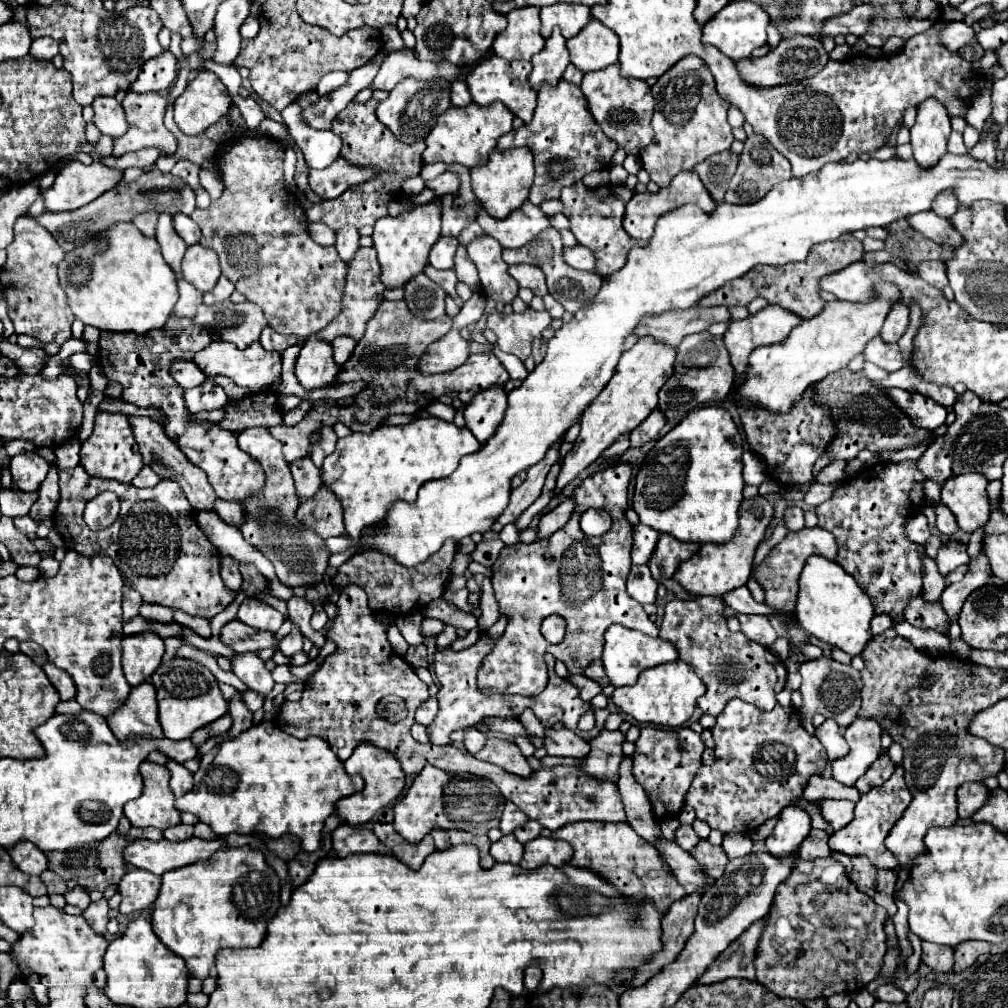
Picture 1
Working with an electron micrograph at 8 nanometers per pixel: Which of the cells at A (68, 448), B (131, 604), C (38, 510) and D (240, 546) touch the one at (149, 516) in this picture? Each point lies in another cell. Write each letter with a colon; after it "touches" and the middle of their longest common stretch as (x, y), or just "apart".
A: touches (68, 468)
B: touches (135, 590)
C: touches (59, 492)
D: touches (210, 540)

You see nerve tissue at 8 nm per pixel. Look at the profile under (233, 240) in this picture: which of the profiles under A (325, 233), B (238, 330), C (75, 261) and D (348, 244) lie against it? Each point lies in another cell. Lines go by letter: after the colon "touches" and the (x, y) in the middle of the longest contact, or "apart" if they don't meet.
A: touches (314, 240)
B: touches (260, 308)
C: apart
D: touches (338, 254)

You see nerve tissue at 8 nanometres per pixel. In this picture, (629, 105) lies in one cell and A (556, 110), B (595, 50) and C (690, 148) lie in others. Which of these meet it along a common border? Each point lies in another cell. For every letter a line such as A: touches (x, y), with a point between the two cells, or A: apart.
A: touches (596, 119)
B: touches (601, 68)
C: touches (650, 123)

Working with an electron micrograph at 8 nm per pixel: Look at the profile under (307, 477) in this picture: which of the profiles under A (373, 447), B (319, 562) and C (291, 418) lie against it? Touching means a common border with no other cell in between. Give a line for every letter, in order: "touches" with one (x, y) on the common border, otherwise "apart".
A: touches (321, 476)
B: touches (294, 483)
C: apart

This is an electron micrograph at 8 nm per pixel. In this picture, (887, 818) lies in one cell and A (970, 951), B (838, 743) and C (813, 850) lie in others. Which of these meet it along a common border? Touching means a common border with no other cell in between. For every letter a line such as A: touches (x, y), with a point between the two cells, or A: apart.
A: apart
B: apart
C: touches (828, 844)

